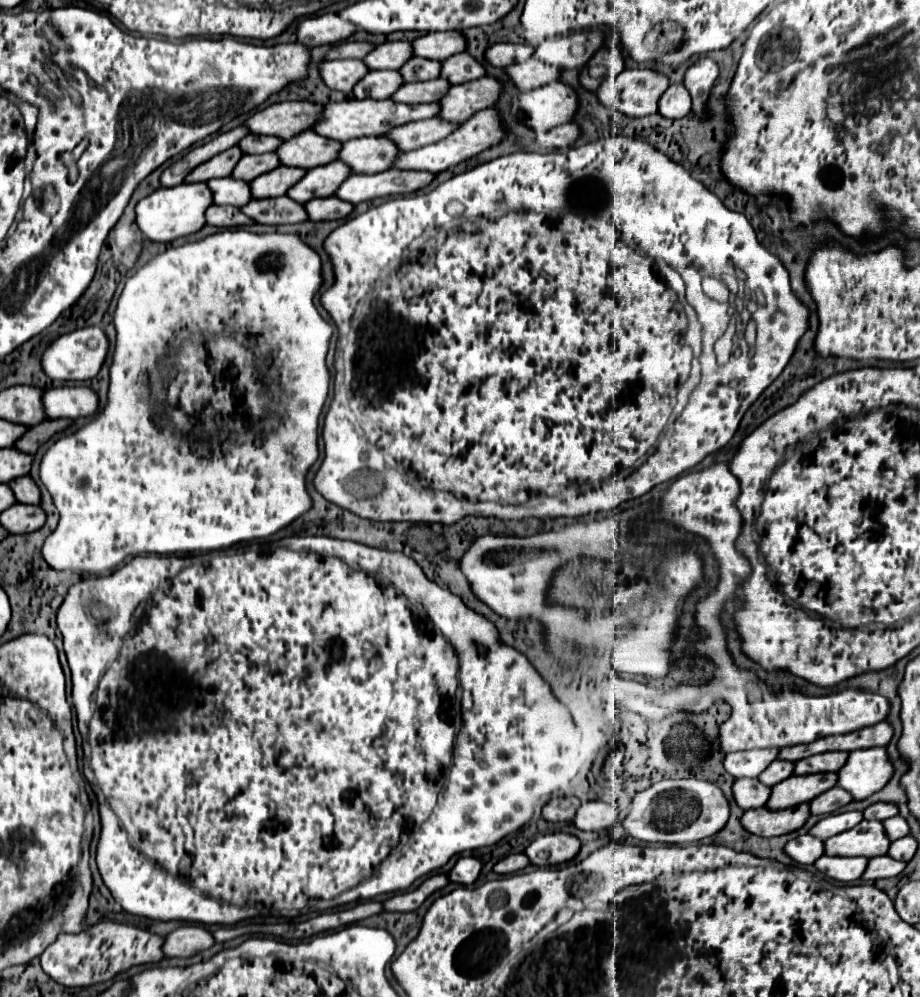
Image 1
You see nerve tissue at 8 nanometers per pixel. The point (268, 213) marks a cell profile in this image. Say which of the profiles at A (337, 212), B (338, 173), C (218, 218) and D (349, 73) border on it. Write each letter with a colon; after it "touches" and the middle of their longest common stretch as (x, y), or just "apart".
A: touches (306, 211)
B: touches (294, 200)
C: touches (248, 216)
D: apart

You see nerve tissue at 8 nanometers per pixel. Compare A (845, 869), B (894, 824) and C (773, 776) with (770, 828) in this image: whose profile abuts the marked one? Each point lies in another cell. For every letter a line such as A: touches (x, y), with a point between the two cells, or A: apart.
A: apart
B: apart
C: apart

